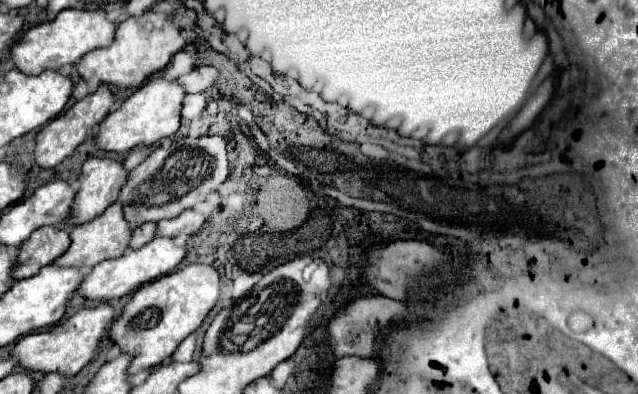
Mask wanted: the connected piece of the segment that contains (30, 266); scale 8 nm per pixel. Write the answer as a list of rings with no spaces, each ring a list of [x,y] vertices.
[[[41,226],[21,244],[21,266],[17,266],[17,280],[37,274],[43,266],[53,264],[67,248],[71,238],[63,228]]]

